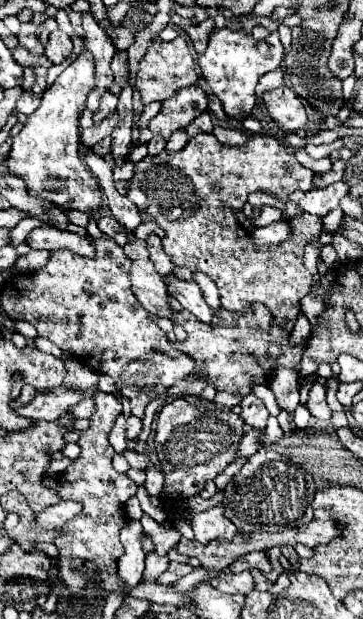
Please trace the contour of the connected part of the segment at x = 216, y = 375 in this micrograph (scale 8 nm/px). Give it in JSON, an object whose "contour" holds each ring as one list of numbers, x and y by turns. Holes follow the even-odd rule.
{"contour":[[252,305,248,313,230,313,222,307,214,309,214,321,210,321,210,325,200,322,185,309,174,311,174,323,182,325,188,337,184,343,172,343,172,347,194,357,196,361,196,369,192,369,186,379,204,377,206,385,212,385,216,391,228,391,246,397,248,393,252,393,254,385,266,385,272,379,276,367,296,369,300,375,300,359,308,345,308,339,302,345,290,345,290,333,286,333,272,321,274,317,270,317,264,305],[270,345,280,345,278,361,270,357],[286,347,292,347,292,351,288,351]]}

